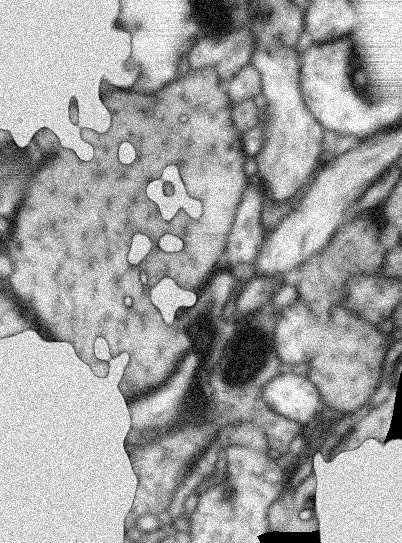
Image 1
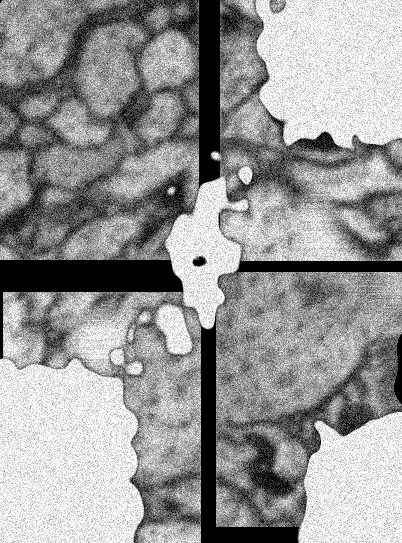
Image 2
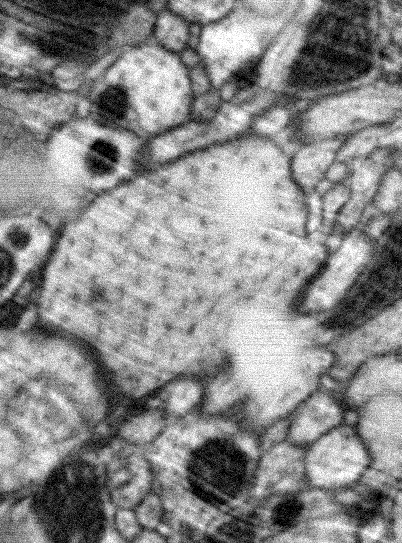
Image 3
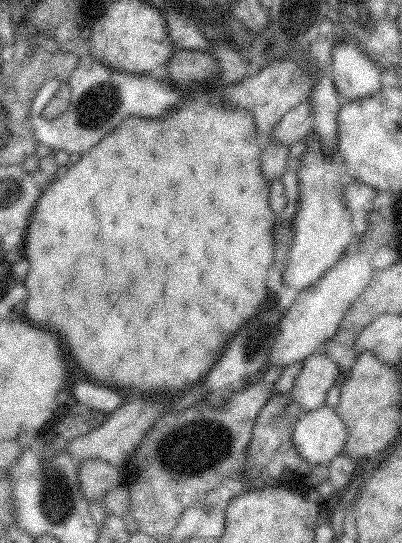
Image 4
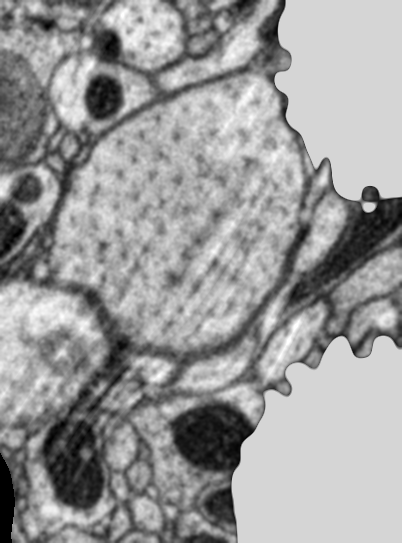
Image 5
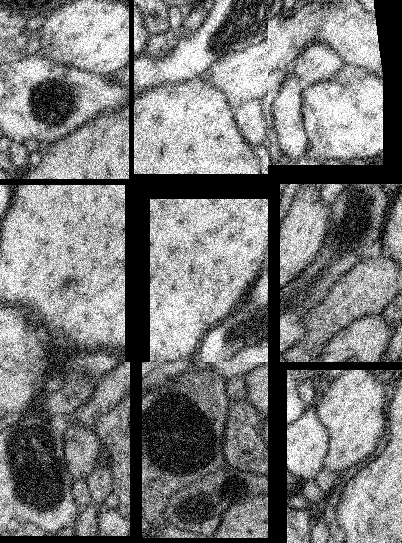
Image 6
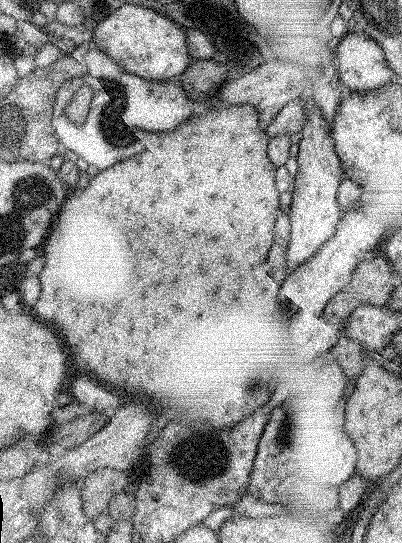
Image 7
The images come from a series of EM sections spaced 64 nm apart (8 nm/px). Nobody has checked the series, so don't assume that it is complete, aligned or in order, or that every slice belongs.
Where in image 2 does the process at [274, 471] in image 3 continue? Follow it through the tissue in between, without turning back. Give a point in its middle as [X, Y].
[248, 59]

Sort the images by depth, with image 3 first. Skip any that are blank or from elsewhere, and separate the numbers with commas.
3, 5, 6, 2, 4, 7, 1

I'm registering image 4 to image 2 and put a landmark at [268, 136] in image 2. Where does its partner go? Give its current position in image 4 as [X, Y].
[214, 403]

